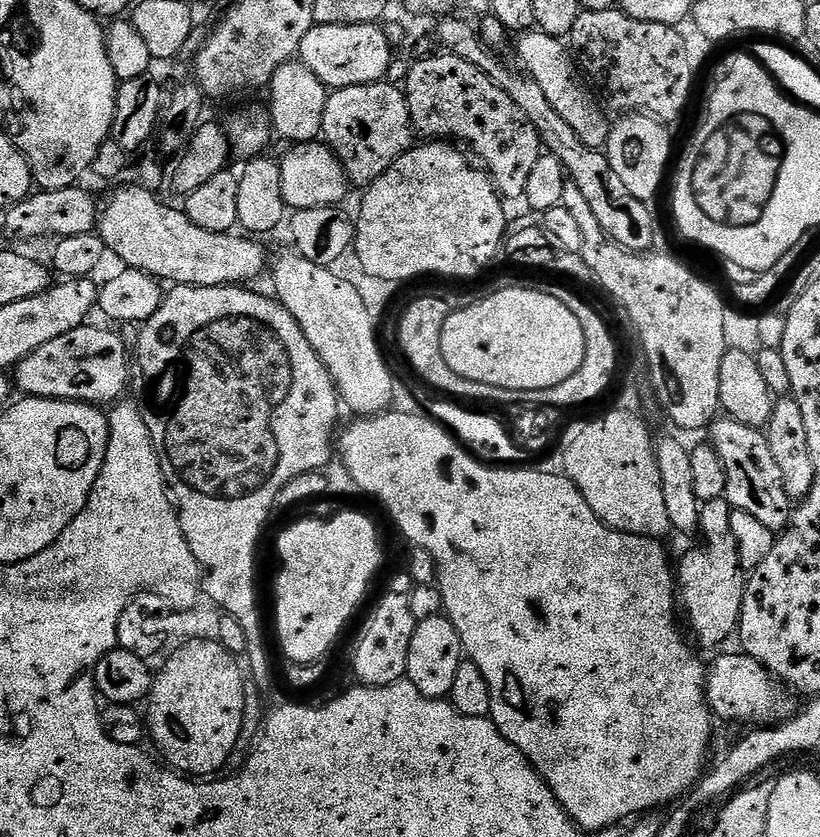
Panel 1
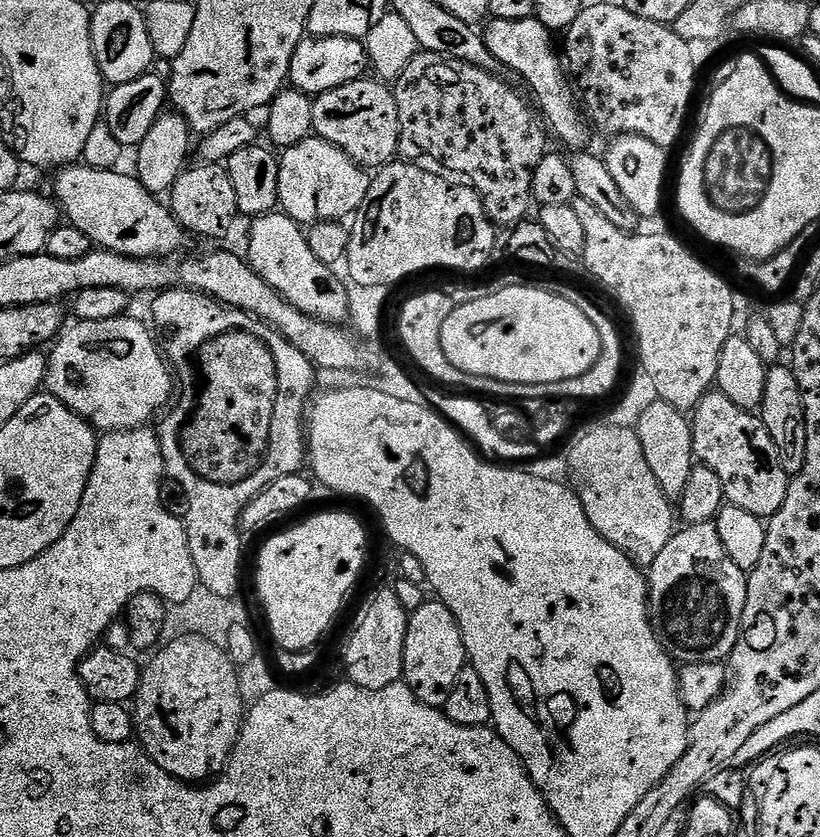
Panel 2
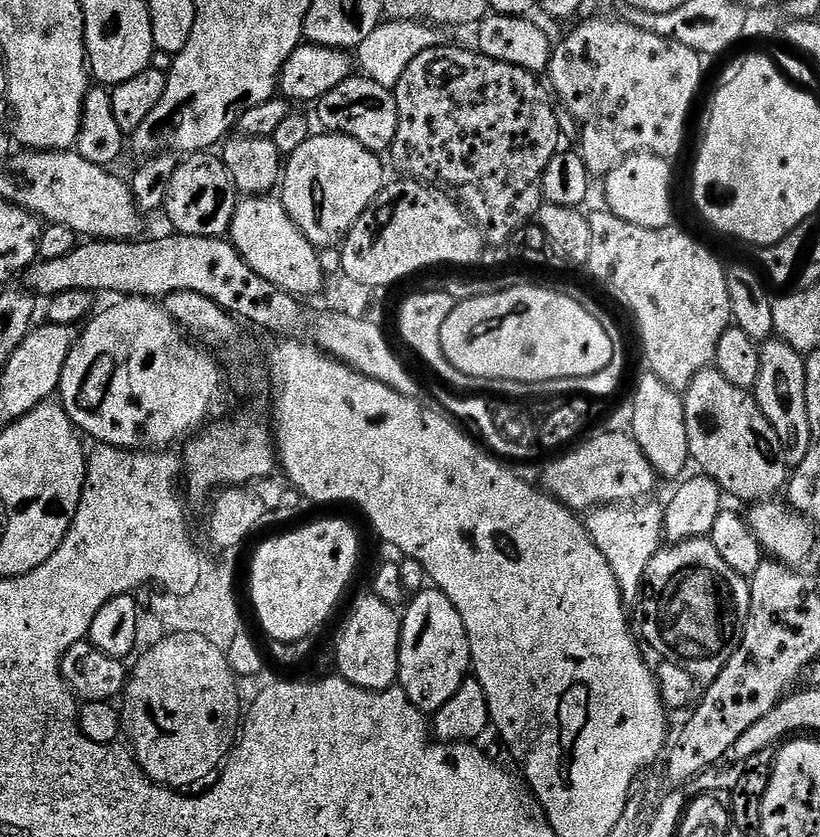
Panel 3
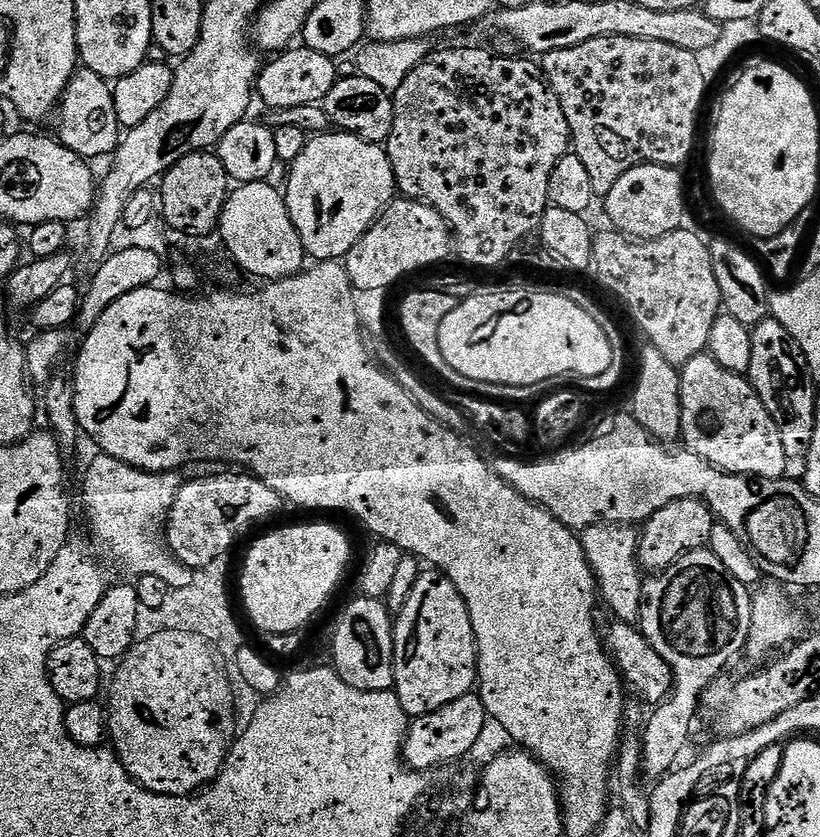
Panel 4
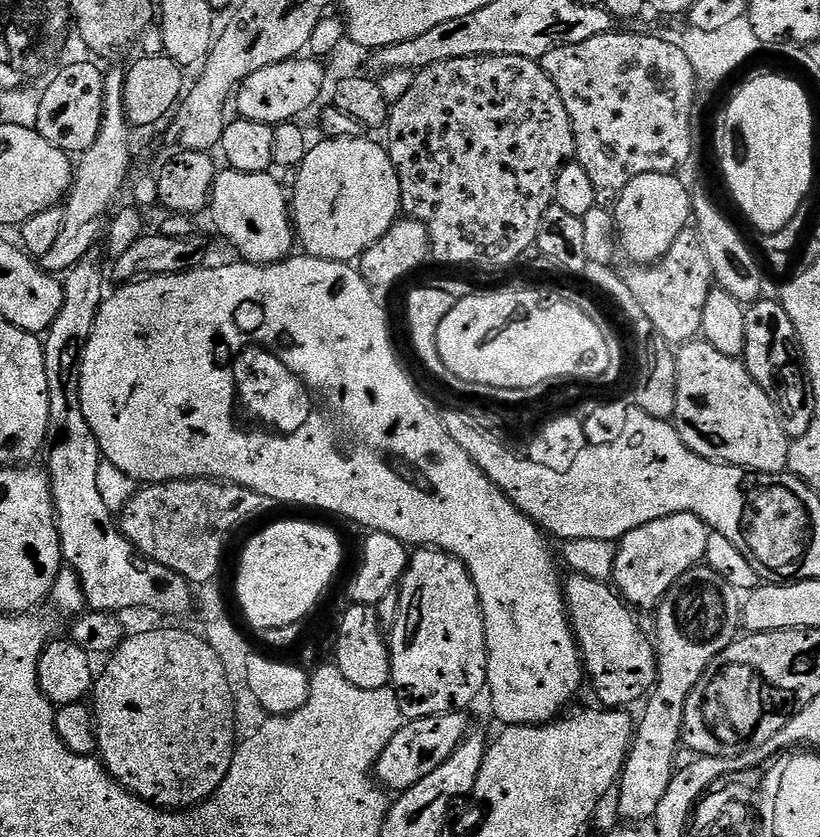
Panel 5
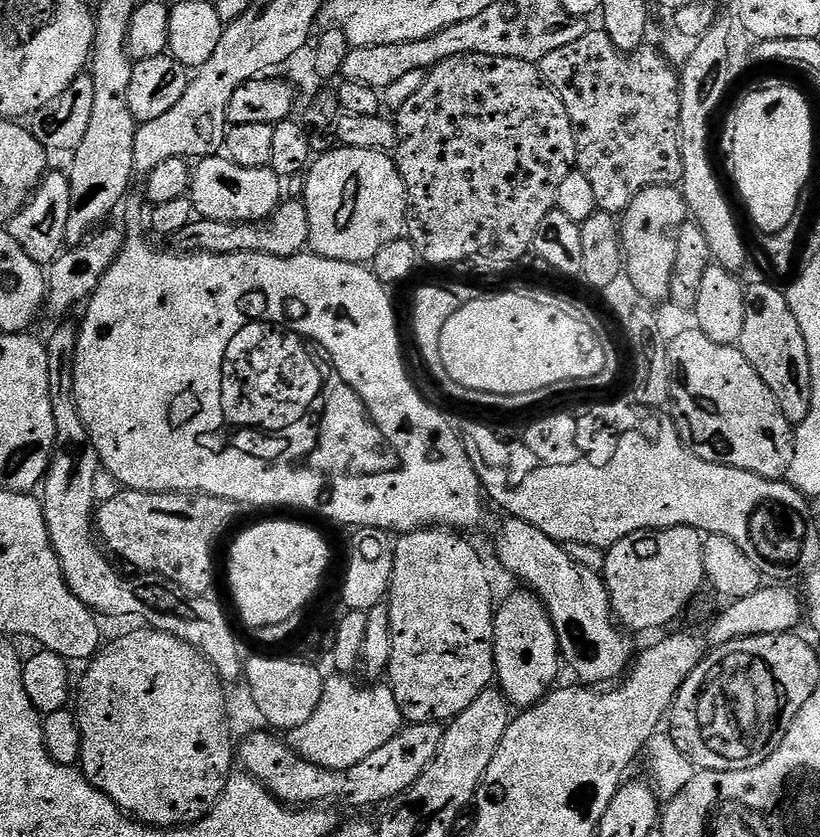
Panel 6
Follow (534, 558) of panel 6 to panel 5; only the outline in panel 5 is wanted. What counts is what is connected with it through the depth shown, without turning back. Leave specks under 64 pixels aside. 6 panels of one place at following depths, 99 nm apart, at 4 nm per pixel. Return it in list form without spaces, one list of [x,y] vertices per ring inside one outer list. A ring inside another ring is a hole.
[[[573,573],[565,579],[565,604],[575,634],[576,644],[580,648],[581,663],[590,684],[596,692],[597,703],[612,710],[624,710],[638,700],[643,701],[655,688],[659,676],[659,655],[651,637],[642,630],[632,616],[633,611],[625,604],[620,594],[608,584],[584,575]]]

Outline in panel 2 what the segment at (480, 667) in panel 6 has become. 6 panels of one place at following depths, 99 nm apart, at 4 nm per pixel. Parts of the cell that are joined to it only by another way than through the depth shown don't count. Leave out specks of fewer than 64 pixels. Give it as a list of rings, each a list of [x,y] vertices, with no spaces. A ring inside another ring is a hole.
[[[435,598],[425,599],[424,604],[418,606],[418,610],[410,613],[408,618],[403,683],[407,684],[408,689],[426,706],[443,709],[444,704],[450,698],[450,694],[458,682],[458,674],[462,674],[465,666],[466,653],[464,643],[462,642],[462,634],[454,614],[440,600]]]

